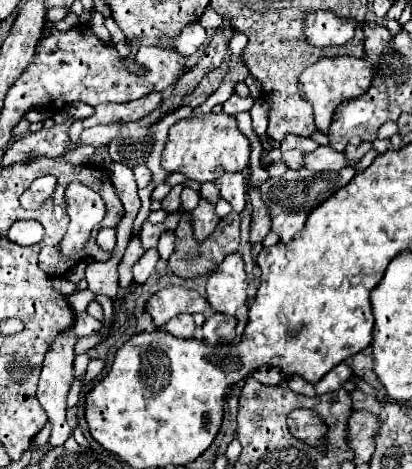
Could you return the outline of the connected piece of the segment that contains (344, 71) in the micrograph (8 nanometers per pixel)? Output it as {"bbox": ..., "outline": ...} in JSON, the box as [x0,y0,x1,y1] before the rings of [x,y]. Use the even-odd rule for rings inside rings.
{"bbox":[300,56,372,134],"outline":[[[352,56],[322,58],[316,64],[312,64],[310,68],[306,68],[300,76],[300,92],[302,92],[302,98],[312,104],[316,130],[326,134],[332,124],[332,116],[334,116],[336,108],[346,100],[354,100],[354,98],[360,98],[362,94],[366,94],[366,90],[370,88],[370,82],[372,82],[372,66],[370,66],[370,62],[366,62],[362,58],[352,58]]]}

